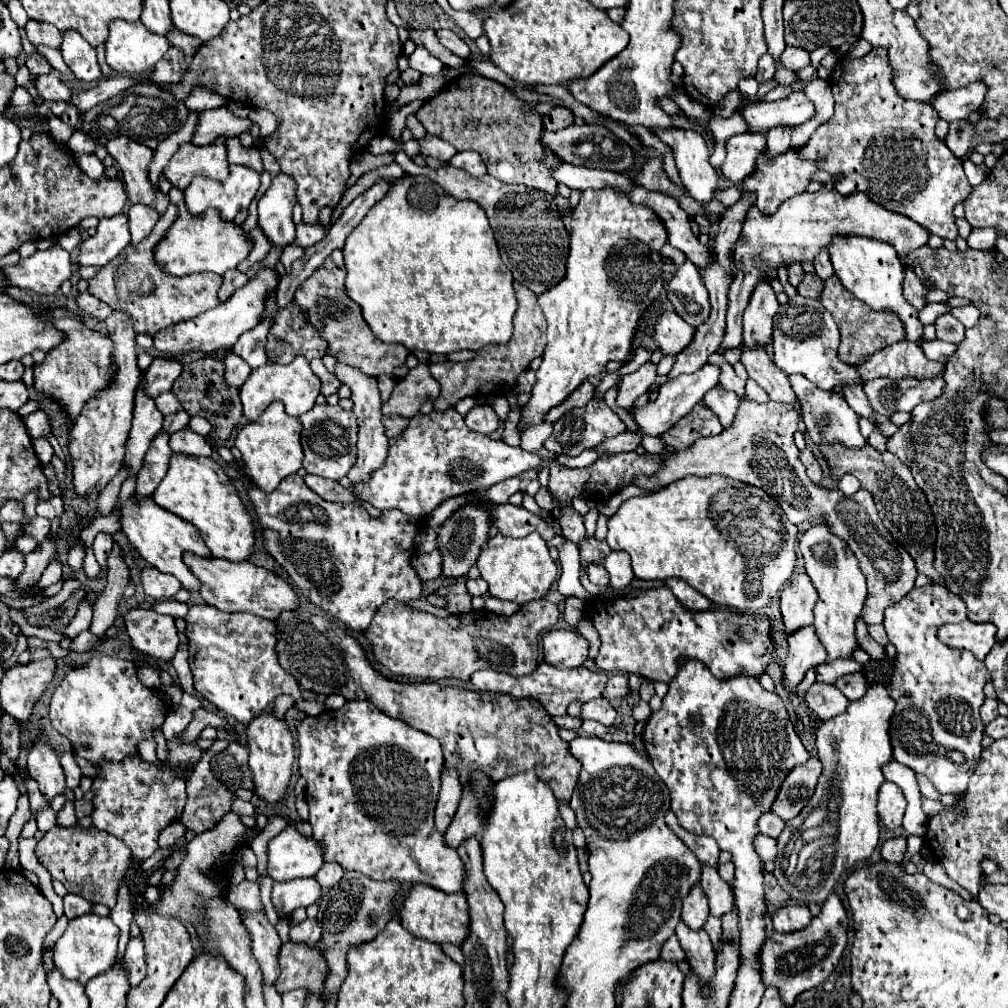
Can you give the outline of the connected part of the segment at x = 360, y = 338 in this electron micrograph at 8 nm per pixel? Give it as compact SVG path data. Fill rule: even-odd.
M335 249L325 263L305 279L295 291L295 301L301 305L309 323L321 333L321 337L329 343L329 355L335 355L339 363L347 363L351 367L359 367L363 373L379 377L383 373L391 375L395 369L395 345L379 341L369 325L363 321L361 307L351 301L345 293L345 263L343 253Z

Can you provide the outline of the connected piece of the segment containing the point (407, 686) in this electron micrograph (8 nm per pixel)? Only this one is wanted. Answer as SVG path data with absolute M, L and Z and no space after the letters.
M283 611L275 623L275 653L279 657L279 665L287 673L291 673L297 683L305 691L313 691L319 695L333 695L339 693L345 699L369 699L379 711L405 721L407 725L429 733L439 739L445 755L445 767L455 767L459 771L461 783L465 785L469 781L469 771L471 769L481 769L485 771L493 783L501 781L507 775L515 775L517 771L527 771L535 769L537 777L547 781L547 785L553 789L555 797L559 801L569 801L571 793L577 785L581 765L571 757L567 743L559 737L559 727L553 723L549 713L539 705L539 701L523 697L511 697L511 695L501 695L501 693L477 693L477 691L467 691L459 687L445 687L439 683L399 683L383 677L379 671L371 667L371 663L365 657L363 647L359 645L357 639L353 639L347 631L335 625L329 617L323 615L311 615L305 611Z

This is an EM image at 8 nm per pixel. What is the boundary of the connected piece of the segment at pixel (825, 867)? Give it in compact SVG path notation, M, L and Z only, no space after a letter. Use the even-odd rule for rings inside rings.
M877 681L867 687L867 693L859 701L851 701L845 713L821 721L815 731L823 771L819 775L811 801L797 817L785 823L785 829L777 839L779 853L773 871L781 887L799 905L821 905L841 873L851 869L857 861L867 859L877 847L877 793L881 783L885 781L881 765L893 759L889 739L889 723L893 711L895 701L891 697L889 685L885 681ZM819 805L825 805L831 821L825 821L823 825L813 829L803 829L803 821Z

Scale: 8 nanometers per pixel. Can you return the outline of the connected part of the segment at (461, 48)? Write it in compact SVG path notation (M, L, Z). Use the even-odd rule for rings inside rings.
M437 29L435 33L437 33L437 41L439 41L447 51L451 51L451 53L455 53L455 55L463 57L463 59L467 59L467 57L469 57L469 47L467 47L467 43L465 43L463 39L459 39L453 31Z

